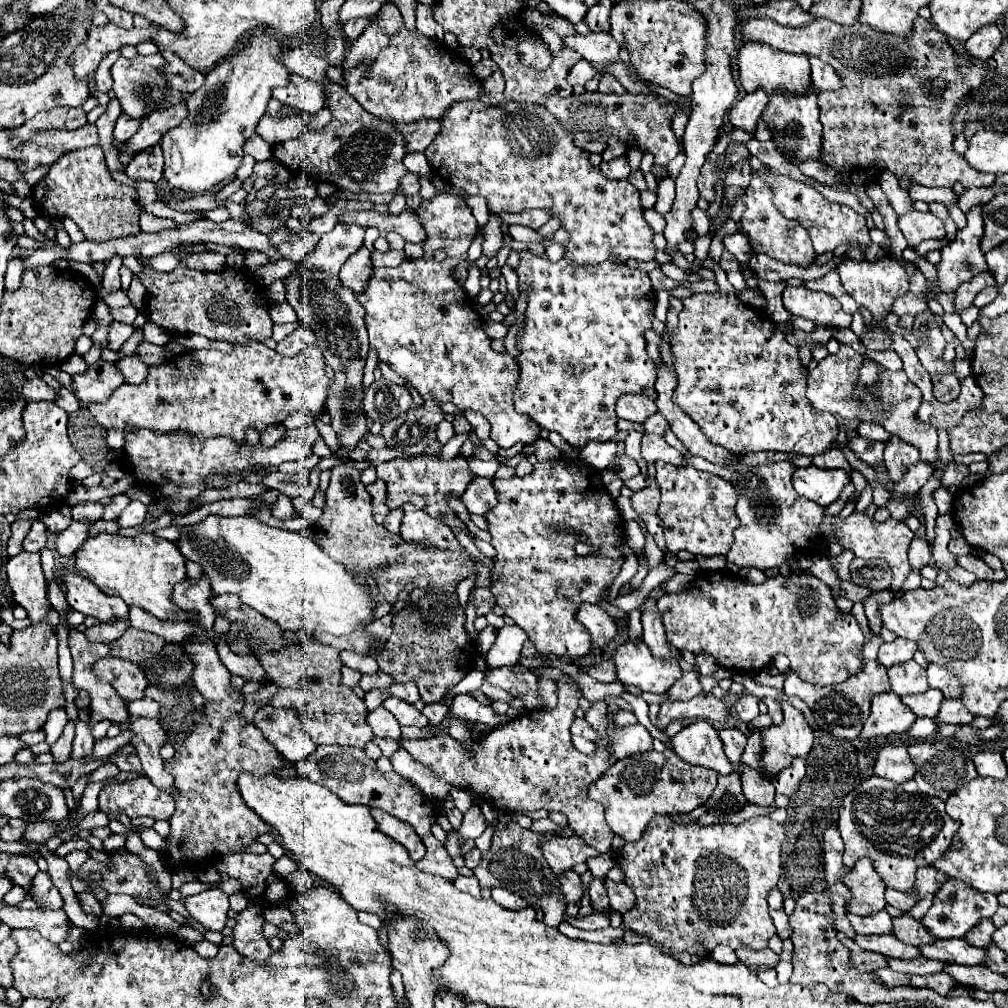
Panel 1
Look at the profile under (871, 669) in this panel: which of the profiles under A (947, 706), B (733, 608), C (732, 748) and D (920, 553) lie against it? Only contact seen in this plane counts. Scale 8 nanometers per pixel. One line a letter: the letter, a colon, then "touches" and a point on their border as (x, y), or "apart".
A: apart
B: touches (828, 684)
C: apart
D: apart

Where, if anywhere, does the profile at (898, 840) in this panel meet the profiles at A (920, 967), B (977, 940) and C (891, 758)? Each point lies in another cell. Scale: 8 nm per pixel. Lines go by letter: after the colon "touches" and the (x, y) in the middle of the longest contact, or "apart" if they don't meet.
A: apart
B: apart
C: touches (891, 779)

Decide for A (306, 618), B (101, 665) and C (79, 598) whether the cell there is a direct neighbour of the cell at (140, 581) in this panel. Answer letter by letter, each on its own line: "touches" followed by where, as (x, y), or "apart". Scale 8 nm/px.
A: touches (179, 550)
B: apart
C: touches (100, 590)

